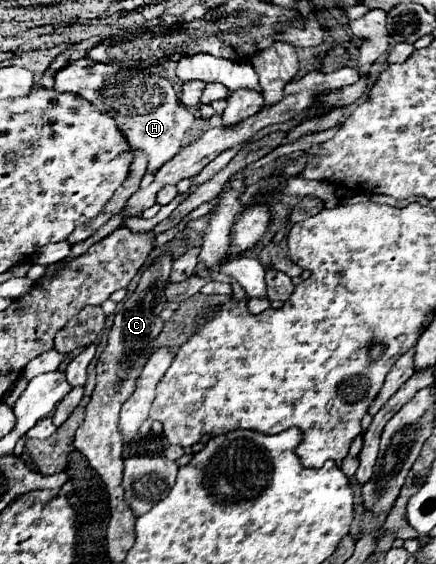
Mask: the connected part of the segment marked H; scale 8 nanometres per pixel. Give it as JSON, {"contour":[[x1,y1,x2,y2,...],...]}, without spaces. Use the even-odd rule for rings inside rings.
{"contour":[[89,57,71,61,57,71,55,89,59,93,73,93,91,101,99,111,111,115,117,129,125,135,131,149,139,149,149,155,149,171,157,171,175,153,181,151,185,133,193,127,193,113,181,105,181,99,169,79,151,73,149,63,99,63]]}

